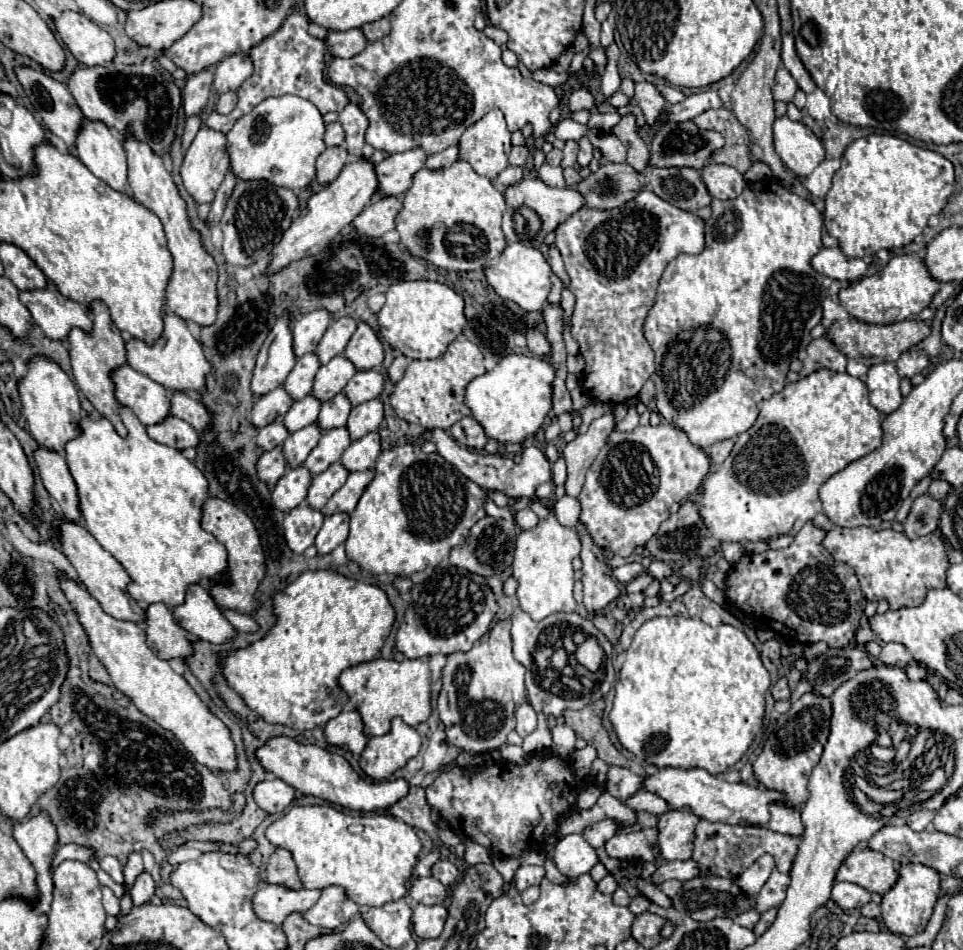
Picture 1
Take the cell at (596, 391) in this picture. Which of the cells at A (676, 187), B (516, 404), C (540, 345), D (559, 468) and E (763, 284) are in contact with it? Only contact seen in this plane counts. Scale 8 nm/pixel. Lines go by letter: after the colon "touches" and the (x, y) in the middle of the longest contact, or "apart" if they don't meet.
A: touches (669, 202)
B: apart
C: apart
D: apart
E: touches (655, 294)

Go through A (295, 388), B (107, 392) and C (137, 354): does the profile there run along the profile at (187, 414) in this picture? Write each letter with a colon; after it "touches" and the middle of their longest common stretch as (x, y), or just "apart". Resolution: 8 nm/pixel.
A: apart
B: apart
C: touches (184, 389)

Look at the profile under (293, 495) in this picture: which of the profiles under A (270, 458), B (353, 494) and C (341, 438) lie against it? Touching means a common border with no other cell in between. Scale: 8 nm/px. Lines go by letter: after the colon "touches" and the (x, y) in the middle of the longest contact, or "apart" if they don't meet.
A: touches (279, 478)
B: apart
C: touches (308, 470)

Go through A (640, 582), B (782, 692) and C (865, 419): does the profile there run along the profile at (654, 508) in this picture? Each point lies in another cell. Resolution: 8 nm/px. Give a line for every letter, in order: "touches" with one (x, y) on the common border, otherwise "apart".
A: apart
B: apart
C: touches (703, 480)

